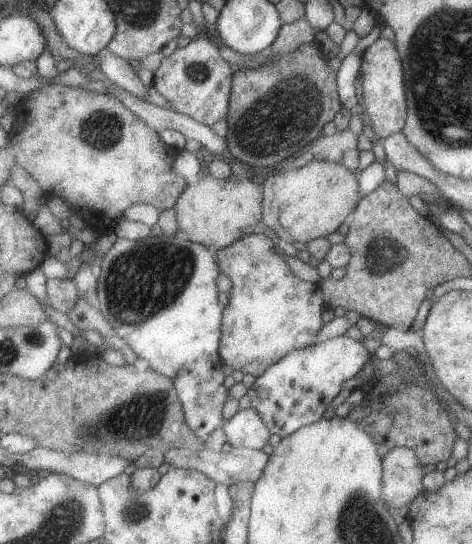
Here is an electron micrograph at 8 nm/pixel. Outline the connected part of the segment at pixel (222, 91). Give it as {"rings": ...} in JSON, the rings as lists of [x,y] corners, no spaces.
{"rings":[[[197,39],[187,47],[181,47],[162,61],[155,73],[155,85],[181,113],[214,126],[229,117],[234,93],[235,69],[223,57],[221,49],[211,39]]]}

